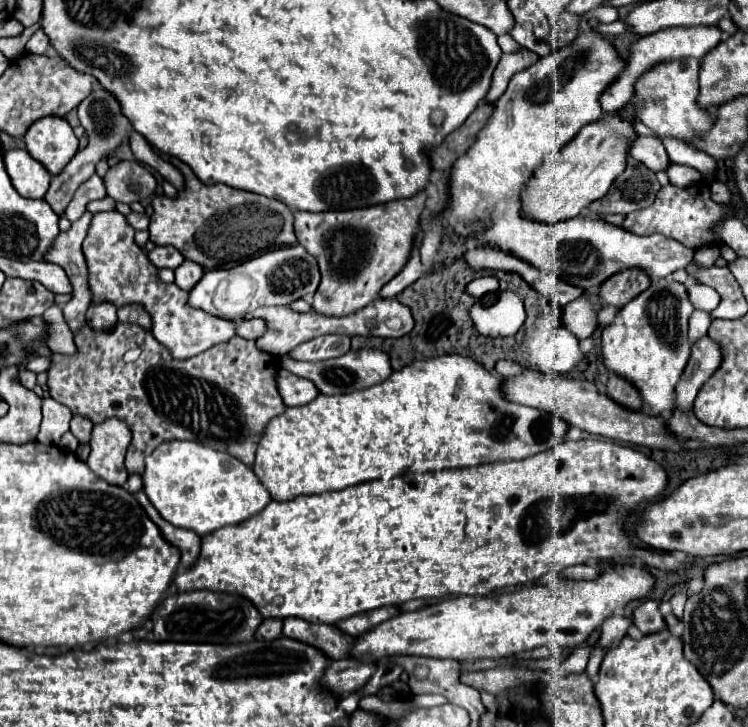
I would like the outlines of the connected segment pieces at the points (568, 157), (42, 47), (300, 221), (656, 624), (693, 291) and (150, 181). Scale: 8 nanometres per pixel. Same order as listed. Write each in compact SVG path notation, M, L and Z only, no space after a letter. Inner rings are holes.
M629 102L617 114L603 114L601 120L583 126L579 134L557 156L535 170L533 180L523 192L525 214L529 214L529 218L537 222L561 222L579 214L593 200L605 196L613 180L627 168L629 148L639 136L633 126L635 122L635 106Z
M37 30L31 38L29 38L29 42L27 42L27 52L31 52L31 54L47 54L47 52L51 52L53 50L53 46L49 46L49 38L45 38L45 32L43 30Z
M425 192L369 208L345 212L295 212L297 242L319 262L321 284L313 298L313 312L325 316L353 314L379 298L381 288L401 272L411 256L413 234L425 210Z
M655 600L643 602L635 612L633 612L633 624L643 632L643 634L653 634L661 632L667 624L659 612L659 604Z
M689 284L687 292L689 292L689 298L691 298L691 304L699 310L713 312L715 306L719 304L719 294L715 292L715 288L701 286L701 284Z
M119 162L117 166L109 168L103 180L107 194L115 202L141 202L153 196L157 190L155 176L139 162Z

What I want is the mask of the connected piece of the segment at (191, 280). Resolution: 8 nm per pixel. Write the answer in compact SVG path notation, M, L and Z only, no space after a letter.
M183 262L177 270L175 270L175 284L181 290L191 290L203 276L203 266L197 266L197 262Z

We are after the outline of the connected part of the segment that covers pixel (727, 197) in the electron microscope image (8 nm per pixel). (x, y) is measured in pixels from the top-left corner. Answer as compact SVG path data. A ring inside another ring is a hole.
M715 180L713 184L711 184L711 198L715 200L715 202L731 202L731 190L729 190L729 186L725 184L725 182L721 182L721 180Z

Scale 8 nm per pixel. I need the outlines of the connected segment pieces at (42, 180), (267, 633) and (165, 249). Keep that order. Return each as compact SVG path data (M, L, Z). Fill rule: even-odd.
M7 150L3 154L7 174L15 186L15 190L25 198L43 198L51 174L27 152L27 150Z
M265 618L261 622L261 626L257 628L255 638L257 640L273 640L273 638L281 636L281 630L283 630L283 622L281 620L277 620L277 618Z
M155 246L149 252L149 260L157 268L177 268L185 258L181 258L181 252L175 246Z

